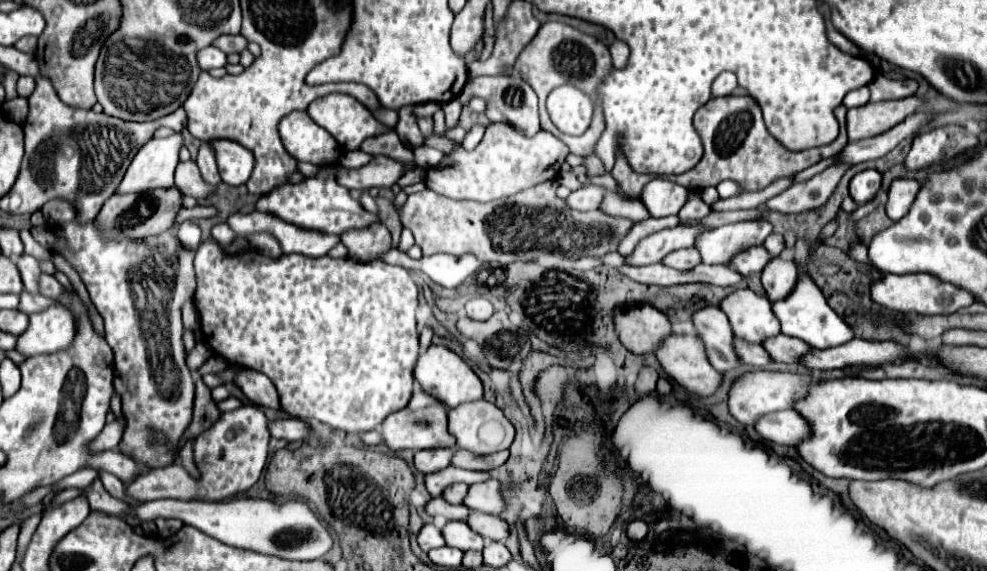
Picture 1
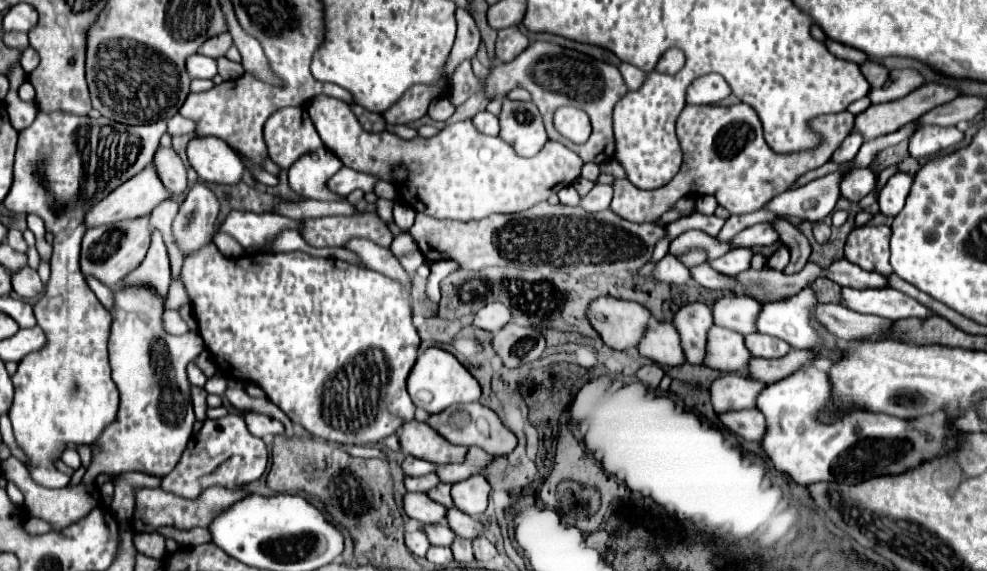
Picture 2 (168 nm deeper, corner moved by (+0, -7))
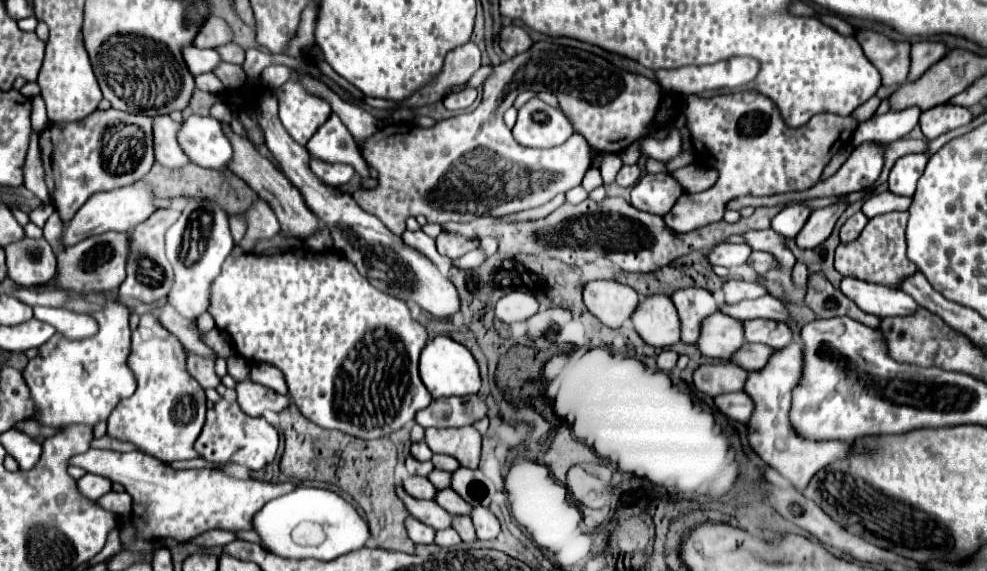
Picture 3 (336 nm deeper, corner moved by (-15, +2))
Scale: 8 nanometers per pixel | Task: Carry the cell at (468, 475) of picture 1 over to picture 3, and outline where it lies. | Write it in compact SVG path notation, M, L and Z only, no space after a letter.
M414 457L406 459L406 469L410 475L420 475L420 477L428 477L428 473L434 471L434 465L430 461L416 461Z

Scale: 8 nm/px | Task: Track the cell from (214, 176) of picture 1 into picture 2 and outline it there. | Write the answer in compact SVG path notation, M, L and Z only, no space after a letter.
M205 184L193 186L187 198L181 202L171 226L173 240L183 252L183 258L213 242L217 214L219 202L215 194Z

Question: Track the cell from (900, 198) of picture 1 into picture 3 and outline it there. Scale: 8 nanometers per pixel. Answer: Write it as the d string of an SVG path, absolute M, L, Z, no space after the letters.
M918 153L918 155L906 155L900 161L896 161L896 165L890 171L888 177L888 185L890 191L902 197L912 197L916 191L916 183L926 167L926 155Z

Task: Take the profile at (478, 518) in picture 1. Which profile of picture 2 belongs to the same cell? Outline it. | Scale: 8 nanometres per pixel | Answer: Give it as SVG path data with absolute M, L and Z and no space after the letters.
M451 506L451 508L447 510L445 520L447 520L447 526L449 526L457 536L461 536L461 538L473 540L475 536L479 536L479 534L483 532L483 526L481 526L475 518L471 518L469 514L457 510L455 506Z

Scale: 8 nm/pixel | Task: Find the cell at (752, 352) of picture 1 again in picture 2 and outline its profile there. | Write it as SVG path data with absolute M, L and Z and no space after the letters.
M721 326L709 328L707 356L703 366L721 372L739 372L745 370L751 360L749 350L743 344L743 336L735 330L725 330Z

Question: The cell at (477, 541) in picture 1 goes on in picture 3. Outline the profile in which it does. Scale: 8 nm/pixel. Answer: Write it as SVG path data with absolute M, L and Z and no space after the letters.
M402 493L400 497L406 501L406 507L410 509L410 515L420 519L422 523L434 527L436 531L452 527L452 515L446 513L438 503L434 503L434 501L416 501L414 497L410 497L406 493Z

